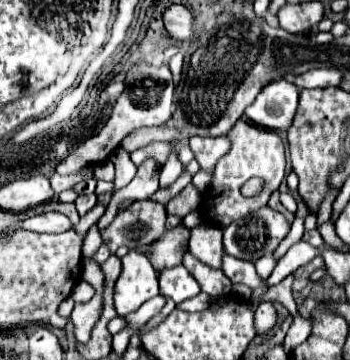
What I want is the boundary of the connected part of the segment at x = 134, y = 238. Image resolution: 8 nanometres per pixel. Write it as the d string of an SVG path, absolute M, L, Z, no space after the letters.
M152 200L132 202L128 208L116 214L112 224L102 232L102 238L112 248L114 254L120 246L136 248L158 240L162 234L168 232L164 224L166 210L160 202Z

